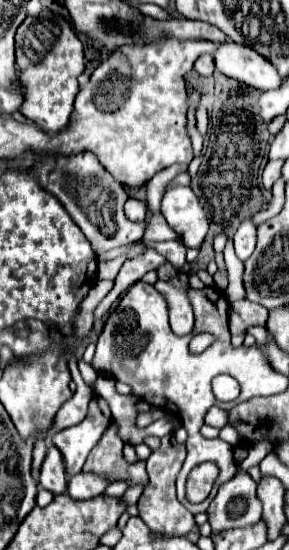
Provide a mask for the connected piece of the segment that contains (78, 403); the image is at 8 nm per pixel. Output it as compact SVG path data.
M73 366L73 368L69 368L69 370L71 370L71 376L73 376L73 382L77 384L77 392L75 392L73 398L67 400L67 404L63 404L63 408L57 412L55 422L53 422L53 426L49 428L49 432L59 432L59 430L65 430L65 428L69 428L69 426L79 424L79 422L85 418L85 414L87 414L87 404L89 404L89 400L91 400L91 396L93 396L91 388L83 382L77 366Z

